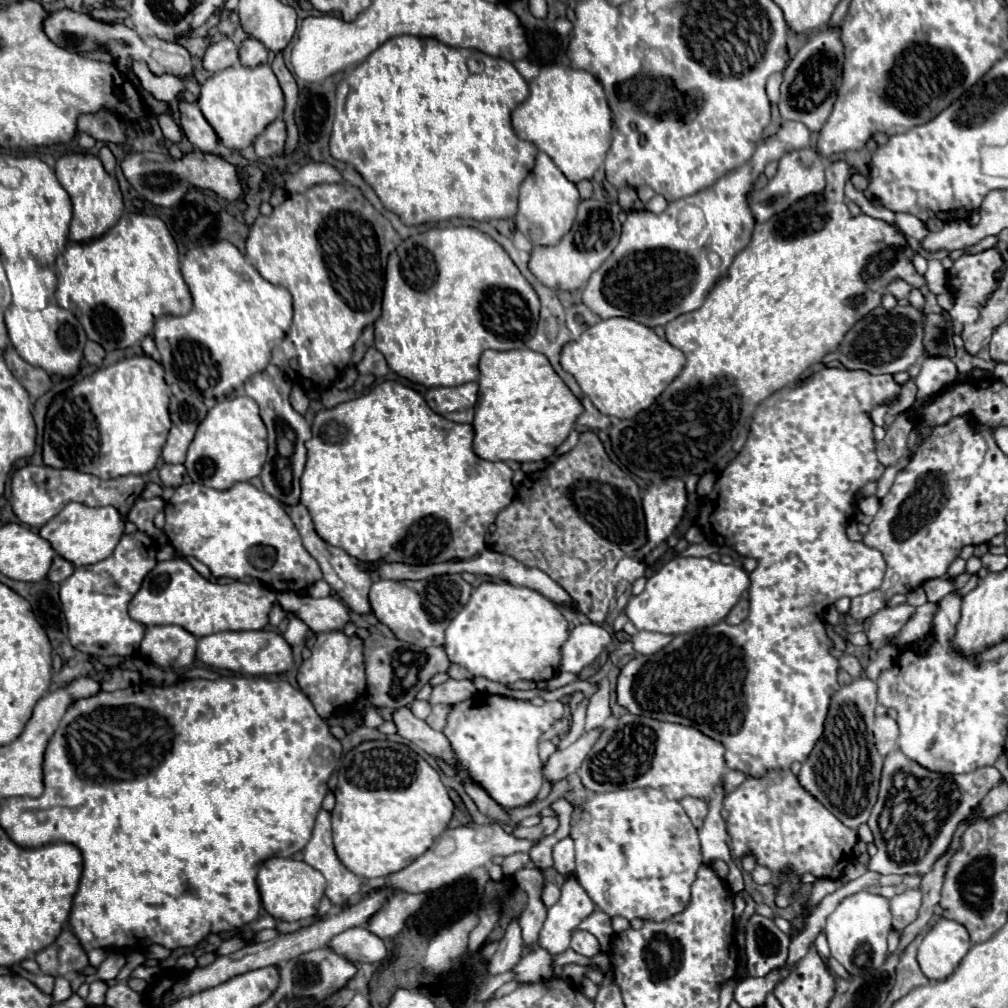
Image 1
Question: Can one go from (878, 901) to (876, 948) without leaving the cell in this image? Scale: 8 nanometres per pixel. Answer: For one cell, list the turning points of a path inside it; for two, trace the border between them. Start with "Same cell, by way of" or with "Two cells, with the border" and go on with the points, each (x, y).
Same cell, by way of (869, 923)

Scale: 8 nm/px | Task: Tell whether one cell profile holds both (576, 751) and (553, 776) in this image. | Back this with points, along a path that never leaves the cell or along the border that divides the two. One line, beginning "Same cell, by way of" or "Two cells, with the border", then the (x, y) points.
Same cell, by way of (553, 773)

